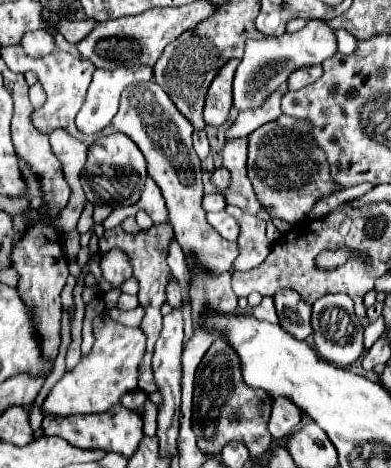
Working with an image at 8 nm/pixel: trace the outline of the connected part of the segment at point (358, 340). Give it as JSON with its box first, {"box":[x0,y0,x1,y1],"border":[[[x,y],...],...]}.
{"box":[312,294,364,368],"border":[[[328,294],[318,298],[312,304],[312,330],[314,330],[314,346],[320,358],[330,364],[338,364],[342,368],[354,364],[364,354],[364,326],[354,314],[354,304],[350,296],[344,294]]]}

